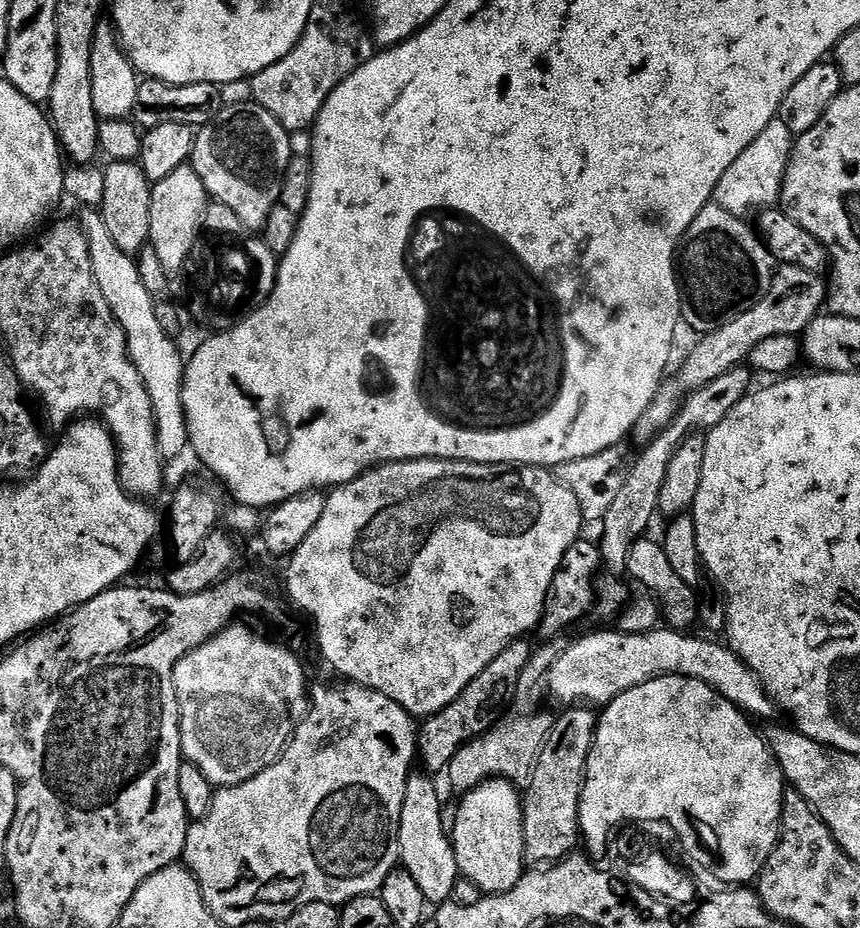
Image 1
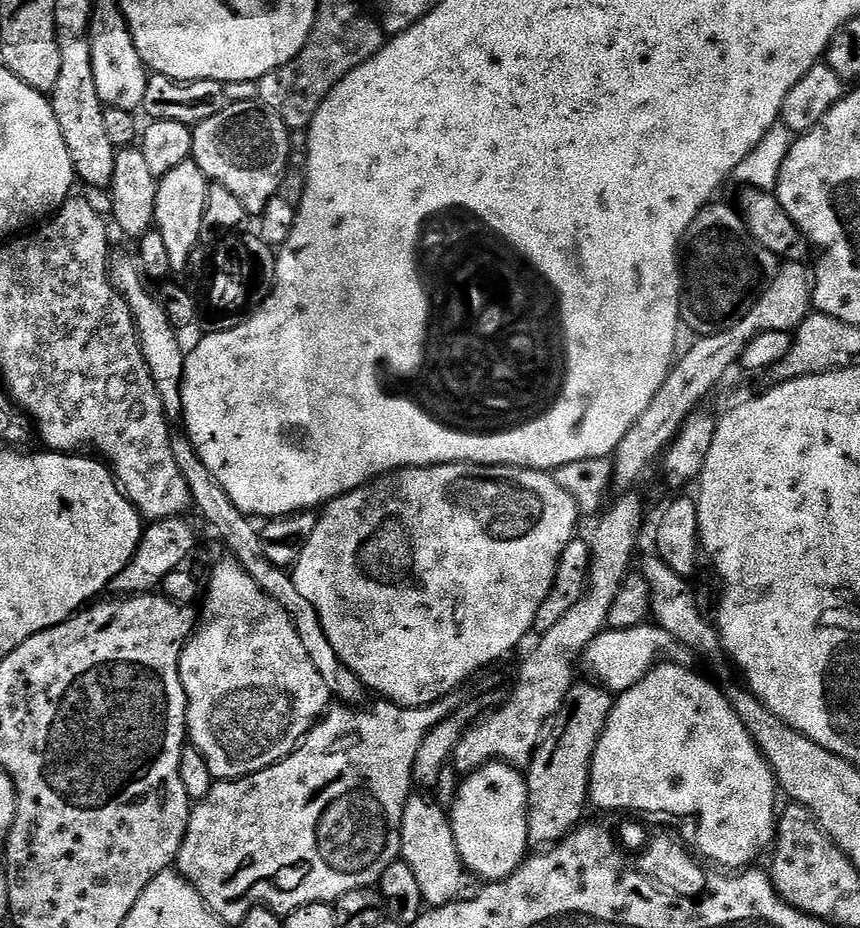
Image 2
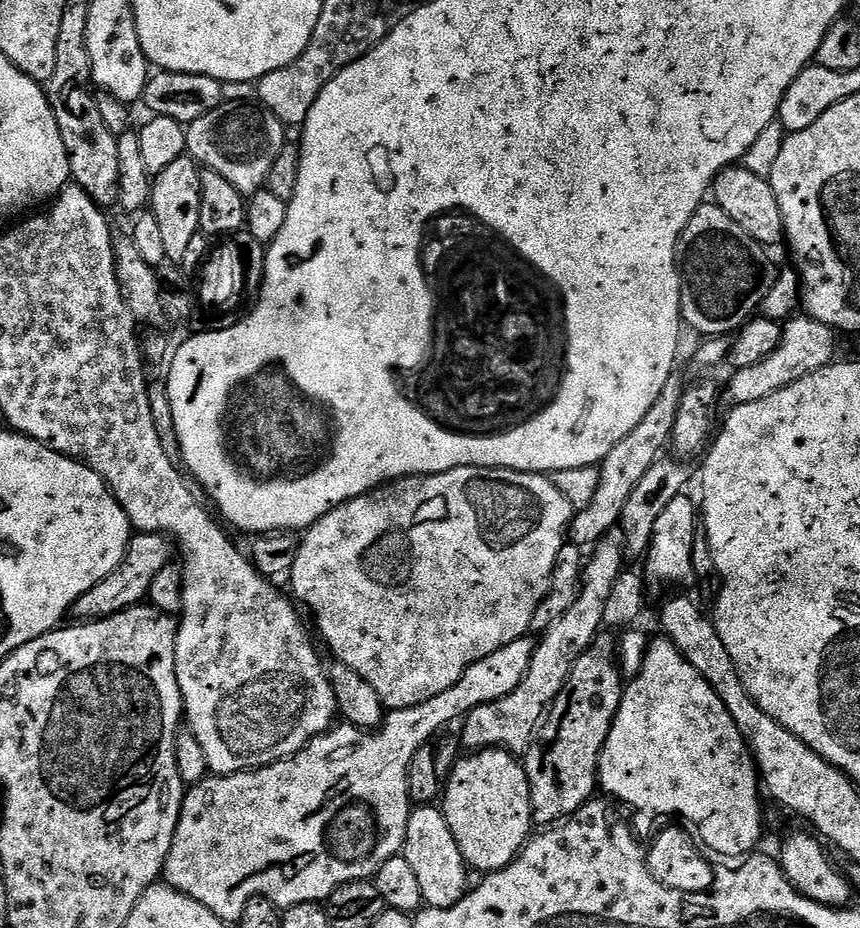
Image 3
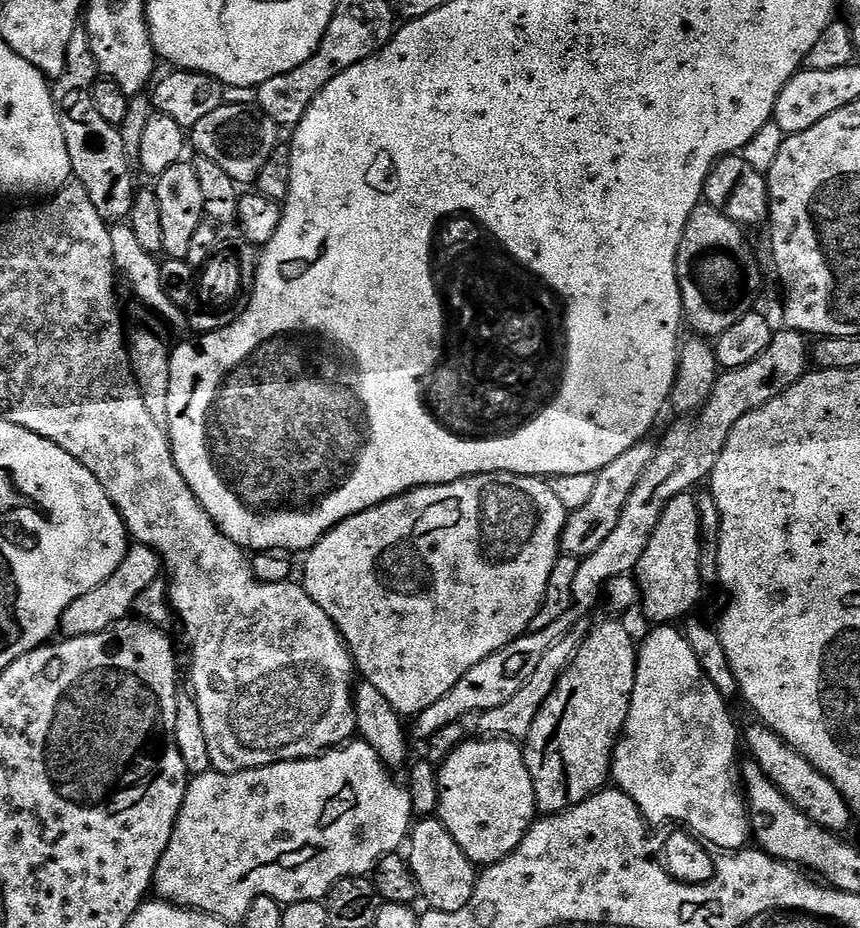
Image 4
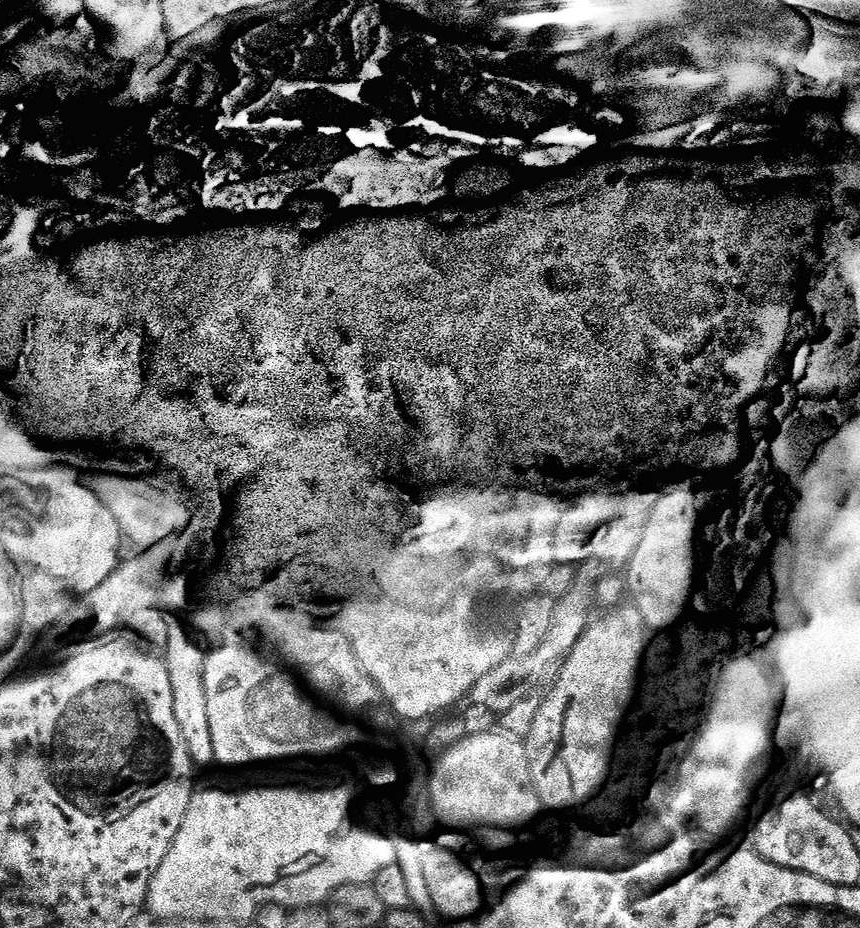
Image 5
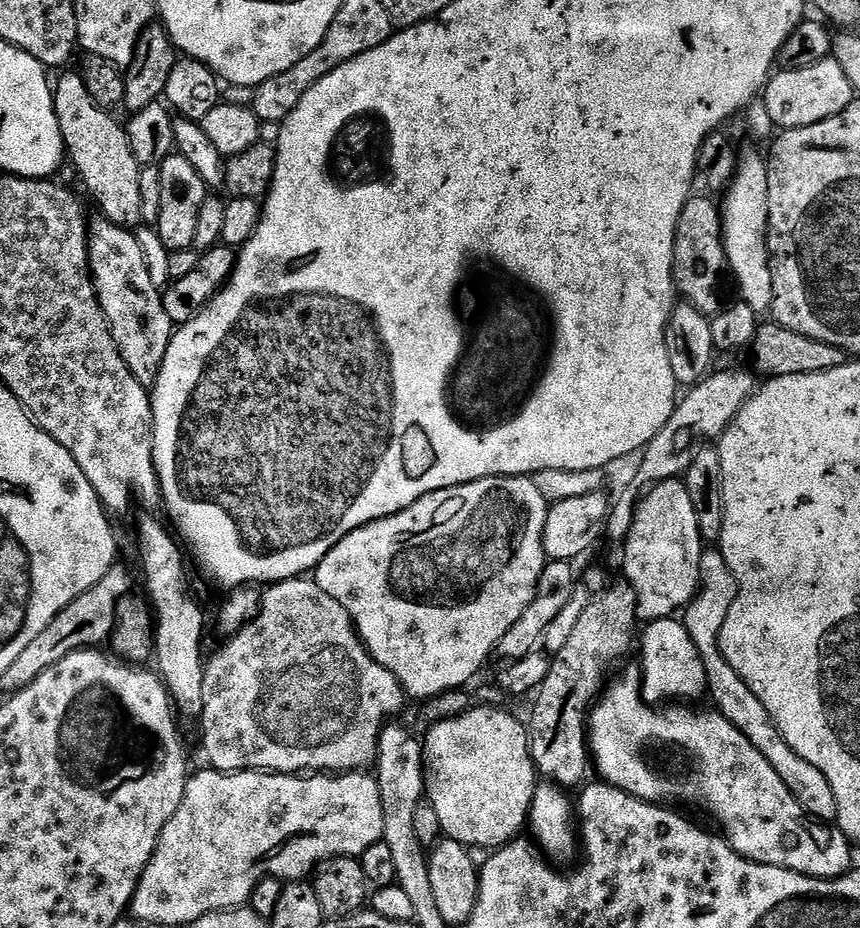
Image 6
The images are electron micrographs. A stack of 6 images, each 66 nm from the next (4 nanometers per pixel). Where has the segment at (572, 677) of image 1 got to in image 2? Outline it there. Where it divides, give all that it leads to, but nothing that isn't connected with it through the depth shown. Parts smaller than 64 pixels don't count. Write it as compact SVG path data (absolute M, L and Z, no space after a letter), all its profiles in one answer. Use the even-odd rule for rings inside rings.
M645 622L638 626L630 626L630 630L614 630L608 628L598 633L583 652L582 668L589 672L591 679L612 694L619 694L638 686L642 678L657 664L665 660L687 665L690 652L683 645L653 622Z

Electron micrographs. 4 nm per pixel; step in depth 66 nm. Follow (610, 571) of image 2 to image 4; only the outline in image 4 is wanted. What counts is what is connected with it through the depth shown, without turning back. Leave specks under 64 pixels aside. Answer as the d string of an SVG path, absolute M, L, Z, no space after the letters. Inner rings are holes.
M575 628L565 635L551 647L540 658L534 666L531 674L525 679L523 686L510 698L510 702L502 702L502 706L494 706L494 710L486 710L479 713L480 720L479 735L484 738L503 738L505 740L523 741L528 731L534 725L534 720L538 718L539 711L542 710L543 704L550 698L563 671L567 669L573 657L576 655L584 634L581 629Z

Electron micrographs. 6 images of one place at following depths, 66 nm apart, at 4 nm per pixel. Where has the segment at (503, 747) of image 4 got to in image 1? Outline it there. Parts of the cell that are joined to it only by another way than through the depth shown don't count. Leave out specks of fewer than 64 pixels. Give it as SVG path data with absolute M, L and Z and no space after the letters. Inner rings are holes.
M486 780L474 790L459 797L460 805L456 808L456 821L451 821L450 835L460 875L469 880L484 894L509 892L520 881L526 871L523 840L523 803L521 793L510 780Z

